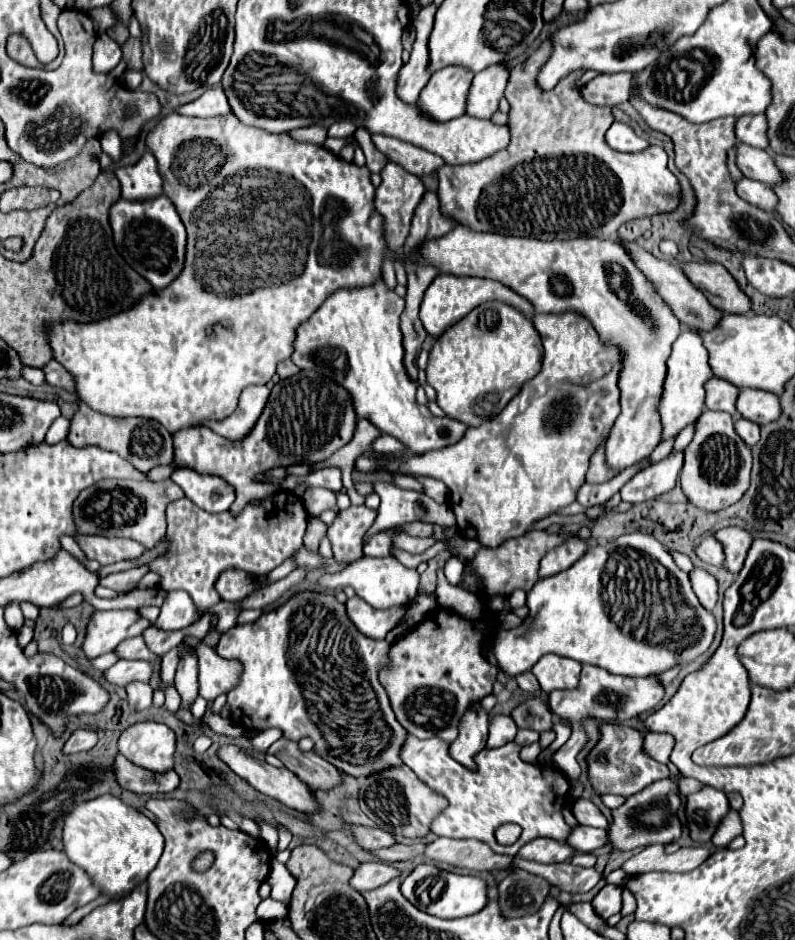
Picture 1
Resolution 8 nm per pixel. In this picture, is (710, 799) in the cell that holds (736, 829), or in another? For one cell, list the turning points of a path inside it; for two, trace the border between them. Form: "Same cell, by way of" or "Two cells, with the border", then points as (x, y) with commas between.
Two cells, with the border (710, 844), (712, 835), (716, 832), (718, 825), (731, 810)

